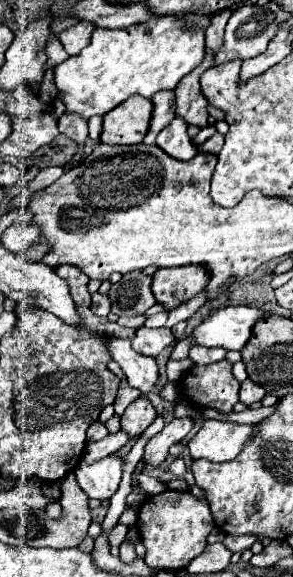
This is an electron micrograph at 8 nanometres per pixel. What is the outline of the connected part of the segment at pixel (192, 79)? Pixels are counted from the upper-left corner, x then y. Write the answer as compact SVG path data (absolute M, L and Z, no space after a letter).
M206 51L204 61L194 71L190 71L174 89L176 113L180 113L184 117L184 121L190 125L198 125L198 127L208 125L208 99L202 93L200 77L212 65L214 65L214 55L212 55L212 51Z

